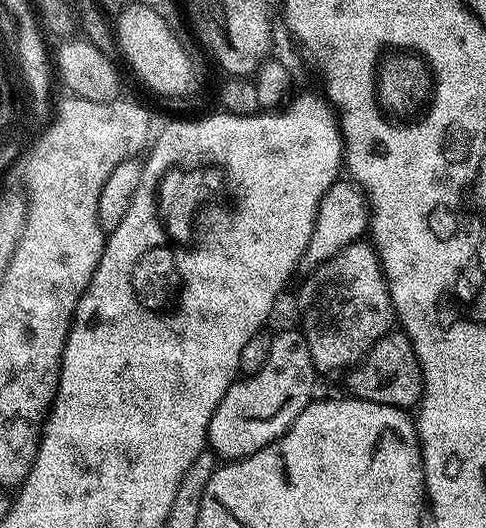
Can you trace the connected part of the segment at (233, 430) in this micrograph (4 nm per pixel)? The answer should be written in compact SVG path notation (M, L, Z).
M302 329L276 333L271 339L265 368L256 374L240 377L225 392L221 404L217 404L217 412L213 412L207 433L210 449L220 459L238 460L275 442L316 397L315 378L317 371Z

